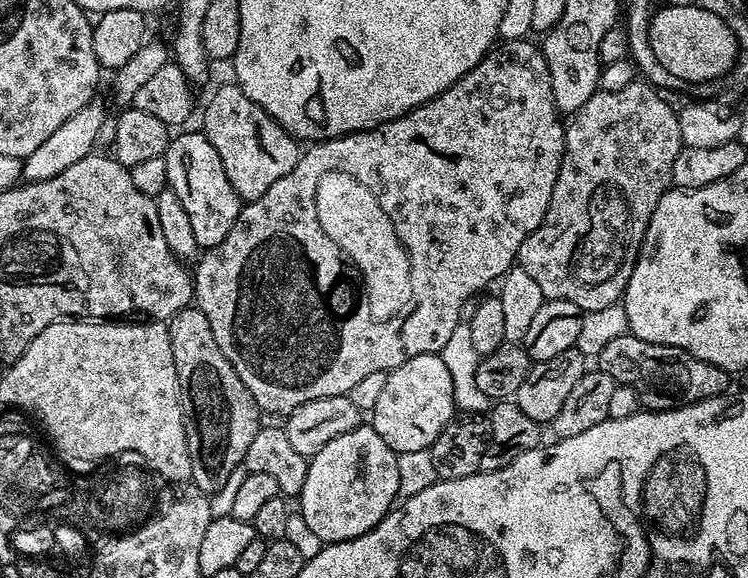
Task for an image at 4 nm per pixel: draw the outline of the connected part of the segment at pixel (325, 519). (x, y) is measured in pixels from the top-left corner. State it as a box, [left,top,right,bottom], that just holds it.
[298,426,400,544]

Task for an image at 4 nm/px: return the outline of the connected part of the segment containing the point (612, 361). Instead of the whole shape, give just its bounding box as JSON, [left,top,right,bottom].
[598,334,730,412]

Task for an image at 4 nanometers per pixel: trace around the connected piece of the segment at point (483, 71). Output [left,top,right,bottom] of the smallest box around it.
[194,38,566,414]

